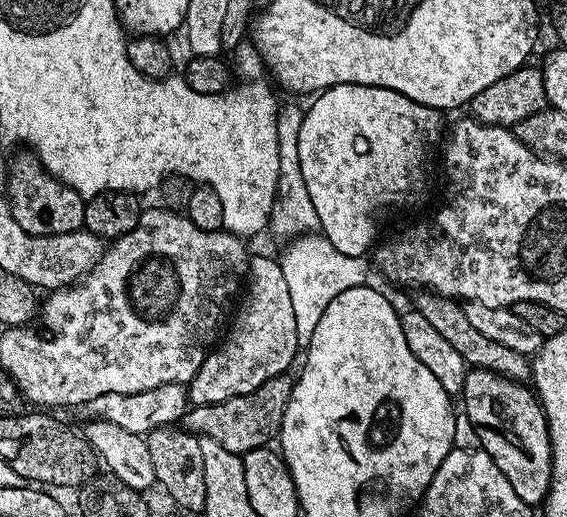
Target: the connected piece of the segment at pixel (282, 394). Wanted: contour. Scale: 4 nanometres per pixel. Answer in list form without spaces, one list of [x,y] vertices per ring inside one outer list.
[[[285,373],[270,377],[262,385],[258,385],[254,393],[230,397],[226,401],[211,403],[205,407],[189,406],[184,413],[182,426],[185,431],[191,431],[194,435],[214,438],[223,448],[243,456],[248,450],[271,444],[279,436],[293,382],[293,376]]]

